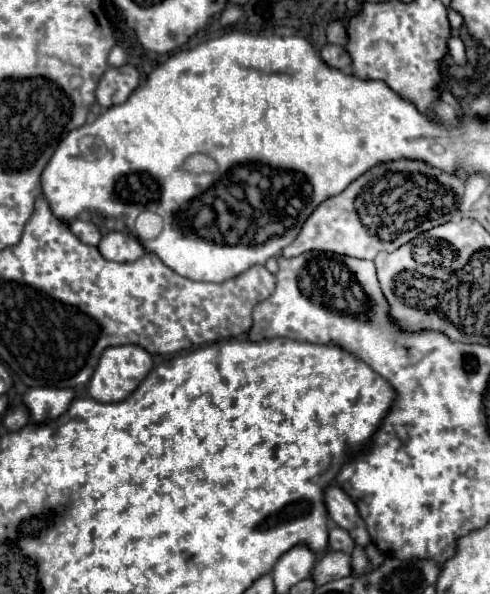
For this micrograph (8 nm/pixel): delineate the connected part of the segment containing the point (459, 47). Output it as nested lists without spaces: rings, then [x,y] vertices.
[[[452,37],[448,41],[448,53],[450,53],[450,57],[454,59],[456,65],[464,67],[468,63],[468,59],[466,59],[466,47],[464,47],[464,43],[462,43],[460,37]]]

